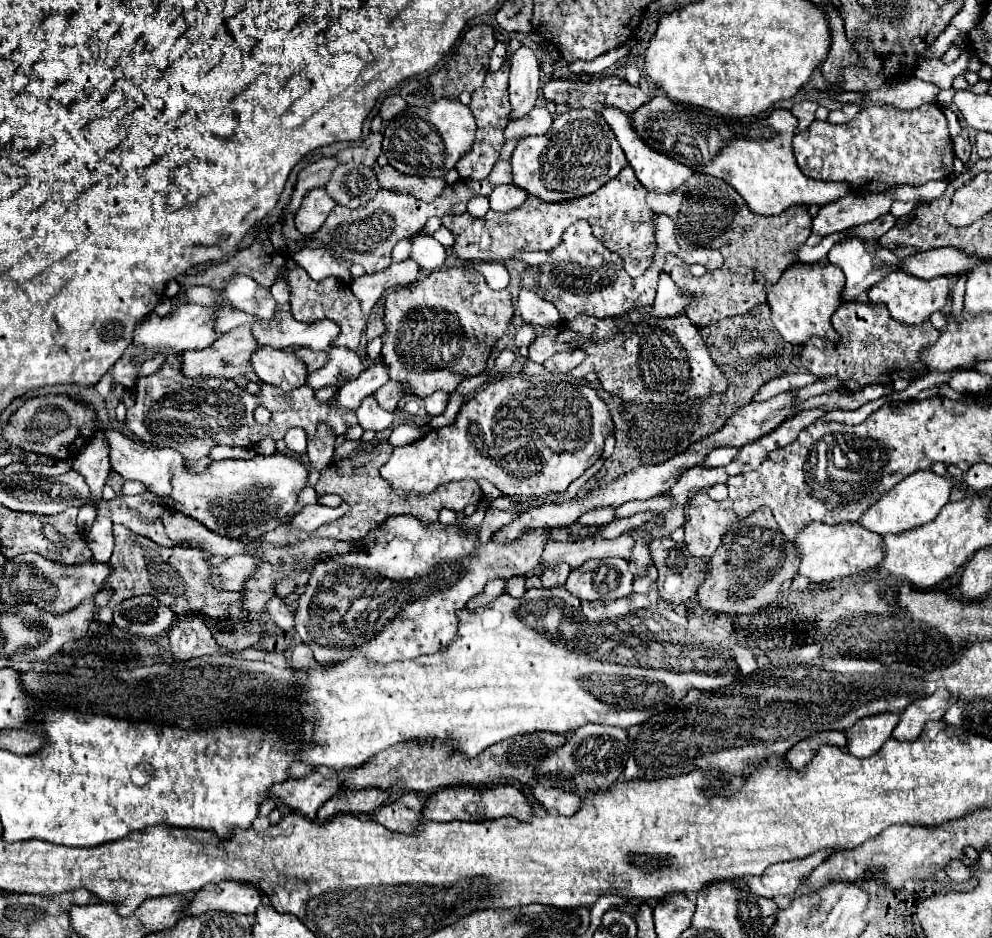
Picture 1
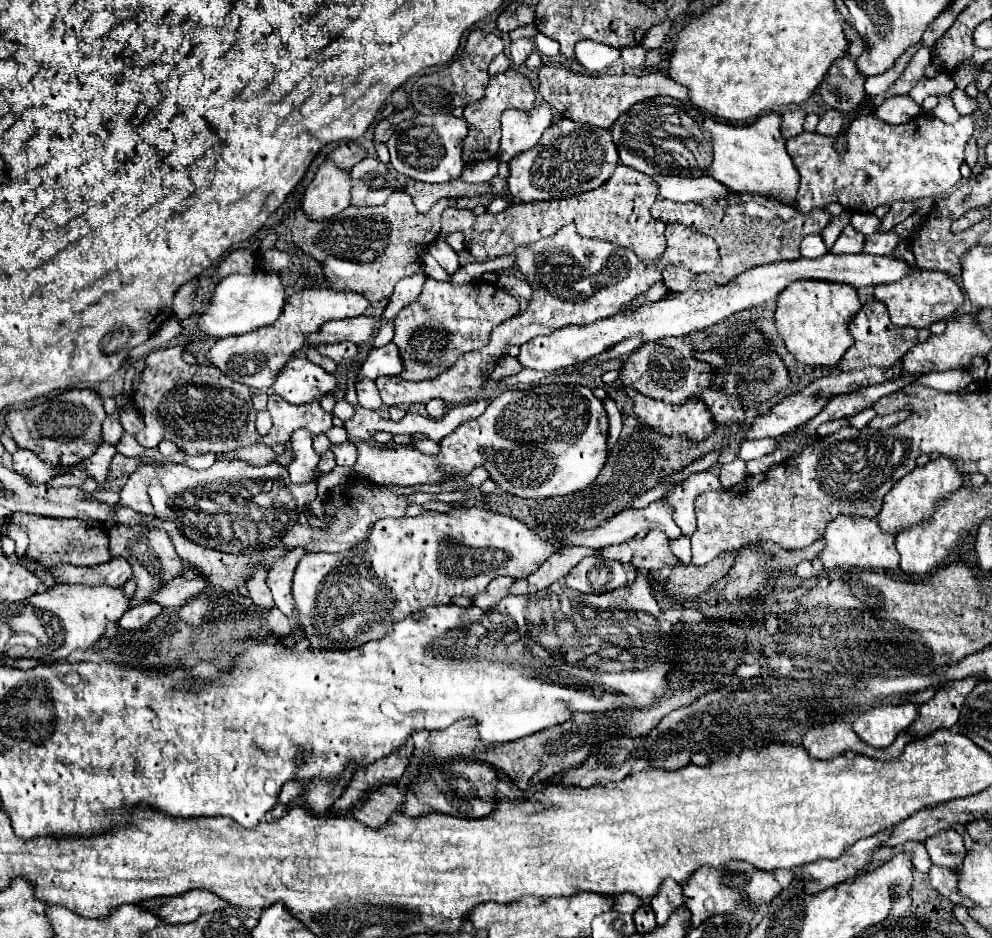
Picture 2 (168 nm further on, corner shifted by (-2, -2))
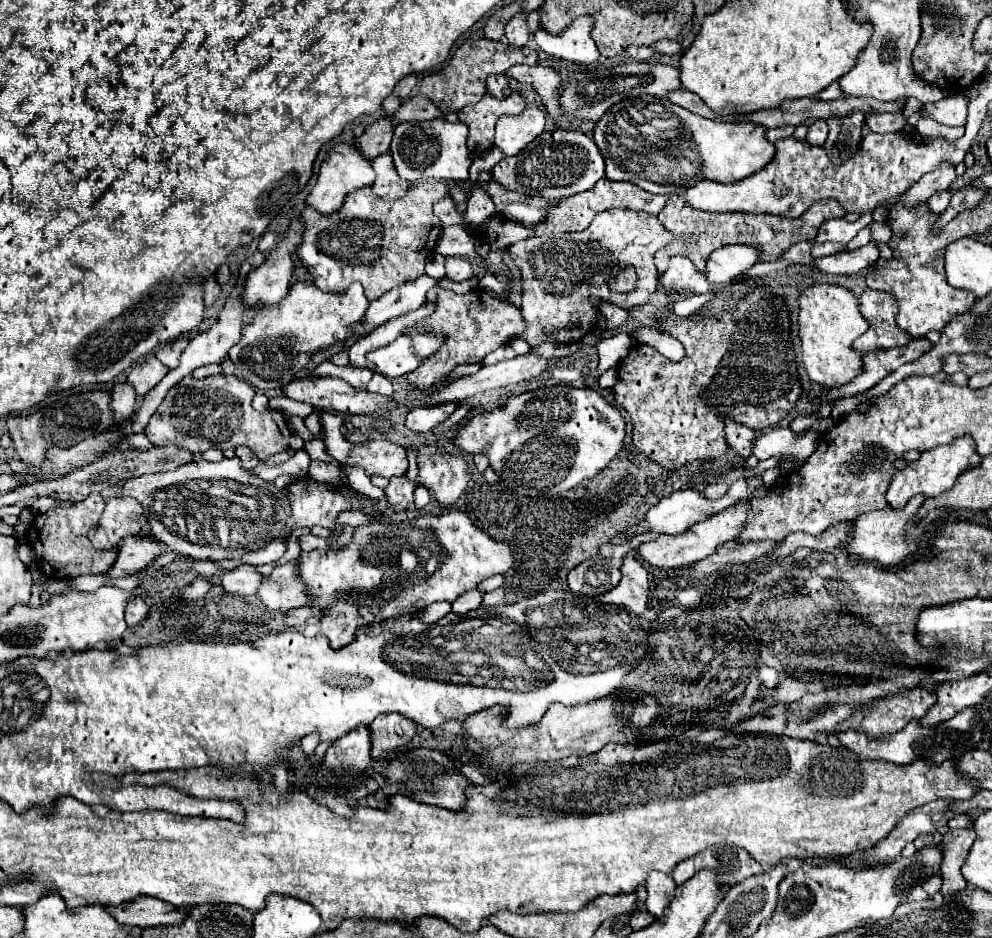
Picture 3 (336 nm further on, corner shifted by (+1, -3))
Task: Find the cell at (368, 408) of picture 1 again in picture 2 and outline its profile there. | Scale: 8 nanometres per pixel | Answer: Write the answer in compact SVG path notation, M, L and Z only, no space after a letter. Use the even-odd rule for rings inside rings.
M374 381L358 383L356 393L358 393L358 405L362 405L366 409L372 409L372 411L380 411L382 399L380 399L380 393L378 393Z

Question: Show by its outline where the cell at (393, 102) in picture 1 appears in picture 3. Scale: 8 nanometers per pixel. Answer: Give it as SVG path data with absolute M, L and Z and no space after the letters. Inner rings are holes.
M409 74L409 76L405 76L405 78L401 78L401 80L397 82L393 94L399 96L401 100L407 100L407 98L411 96L411 92L415 90L415 86L417 86L417 76L415 76L415 74Z

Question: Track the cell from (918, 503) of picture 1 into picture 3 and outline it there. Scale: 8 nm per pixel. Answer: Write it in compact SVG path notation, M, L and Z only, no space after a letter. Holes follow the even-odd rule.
M961 436L951 444L943 444L943 446L937 446L933 450L921 452L919 460L909 462L903 470L899 470L891 478L891 484L887 490L889 506L903 508L907 504L907 500L917 496L917 494L925 494L925 498L929 498L929 496L937 496L937 494L953 488L957 476L969 468L969 456L973 456L973 454L975 454L975 440L969 436Z

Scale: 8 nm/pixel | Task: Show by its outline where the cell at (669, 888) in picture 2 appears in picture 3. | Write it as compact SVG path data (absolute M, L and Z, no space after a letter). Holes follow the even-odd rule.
M651 872L645 880L645 888L647 888L645 908L655 918L661 918L665 906L671 902L675 888L677 888L673 878L669 874L663 874L663 872Z

